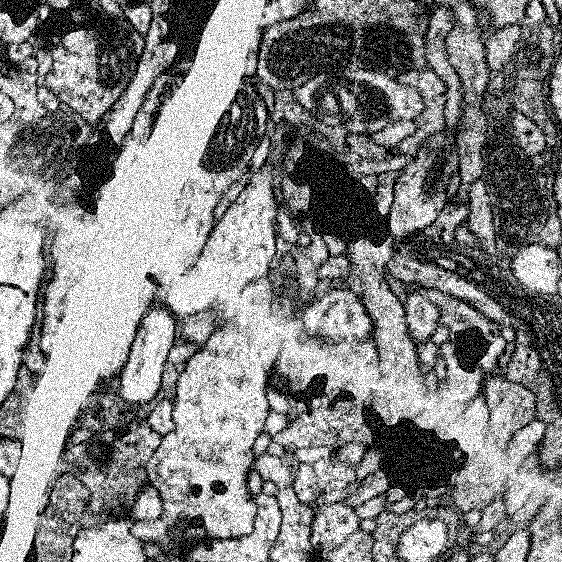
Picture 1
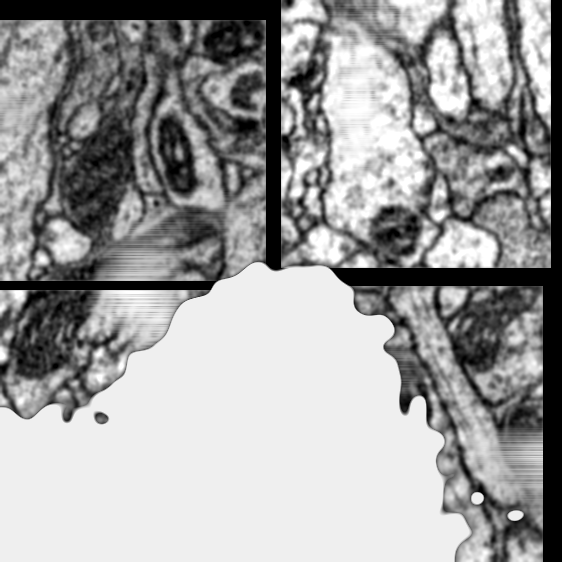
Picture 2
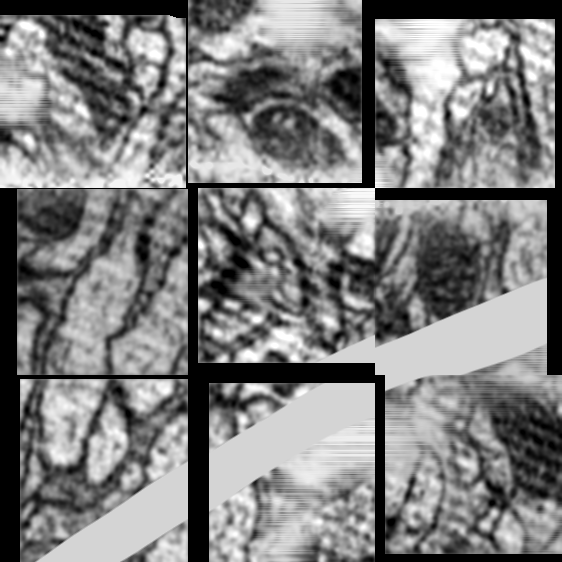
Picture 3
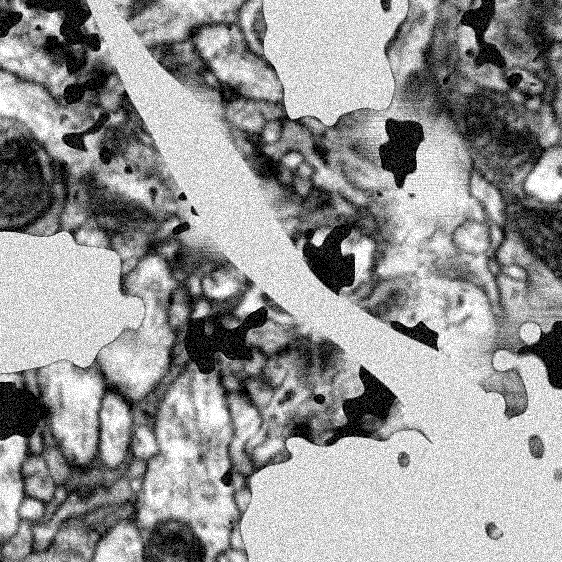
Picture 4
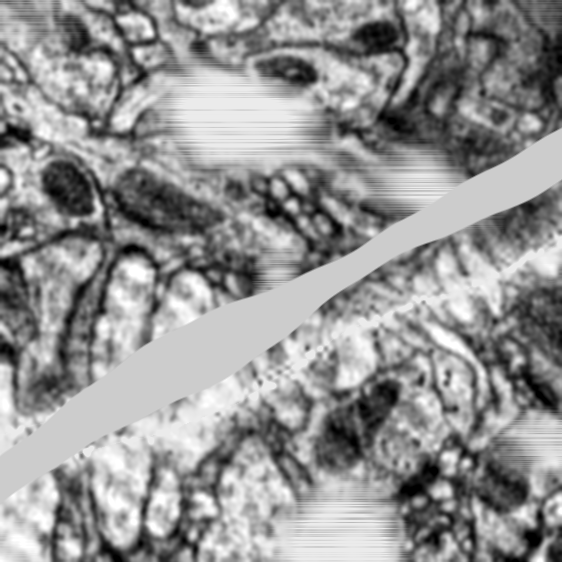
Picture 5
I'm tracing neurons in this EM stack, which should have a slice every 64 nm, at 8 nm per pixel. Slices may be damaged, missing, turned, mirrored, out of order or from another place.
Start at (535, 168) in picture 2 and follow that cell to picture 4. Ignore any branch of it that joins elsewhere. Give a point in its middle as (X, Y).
(37, 482)

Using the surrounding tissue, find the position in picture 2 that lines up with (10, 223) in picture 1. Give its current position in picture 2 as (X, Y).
(533, 531)

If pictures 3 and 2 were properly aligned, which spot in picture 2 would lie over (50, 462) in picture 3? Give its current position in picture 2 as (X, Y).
(505, 123)

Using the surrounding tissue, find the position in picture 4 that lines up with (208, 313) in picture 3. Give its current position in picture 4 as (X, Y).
(199, 272)

